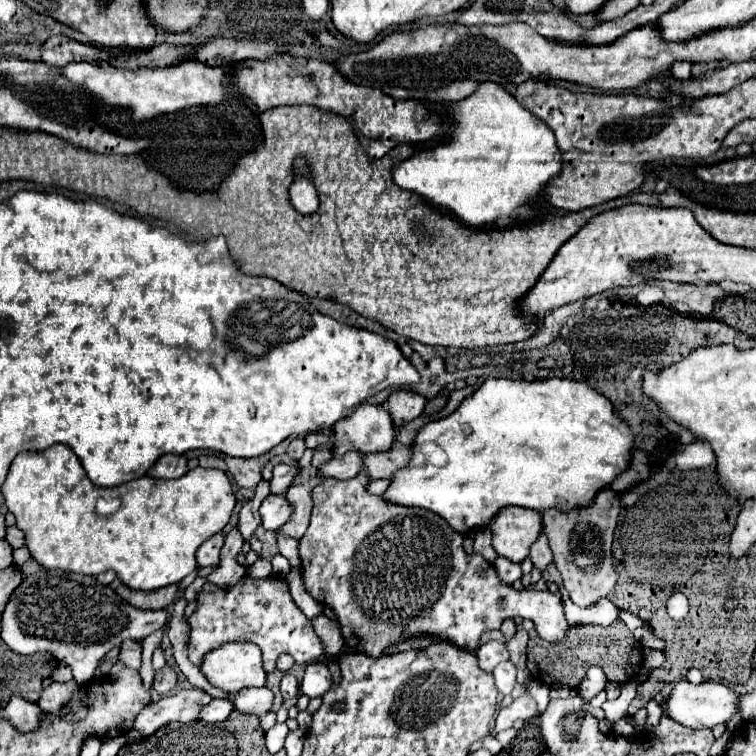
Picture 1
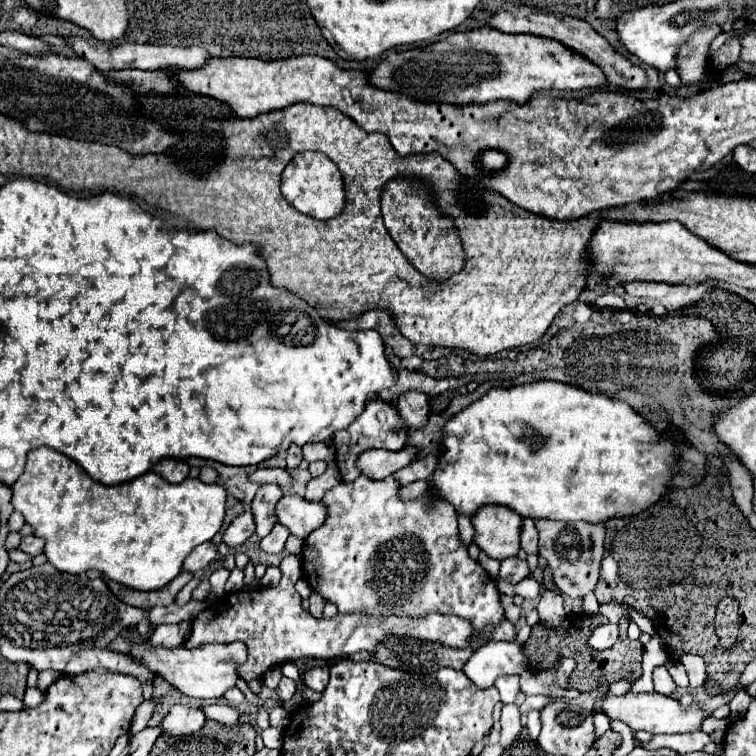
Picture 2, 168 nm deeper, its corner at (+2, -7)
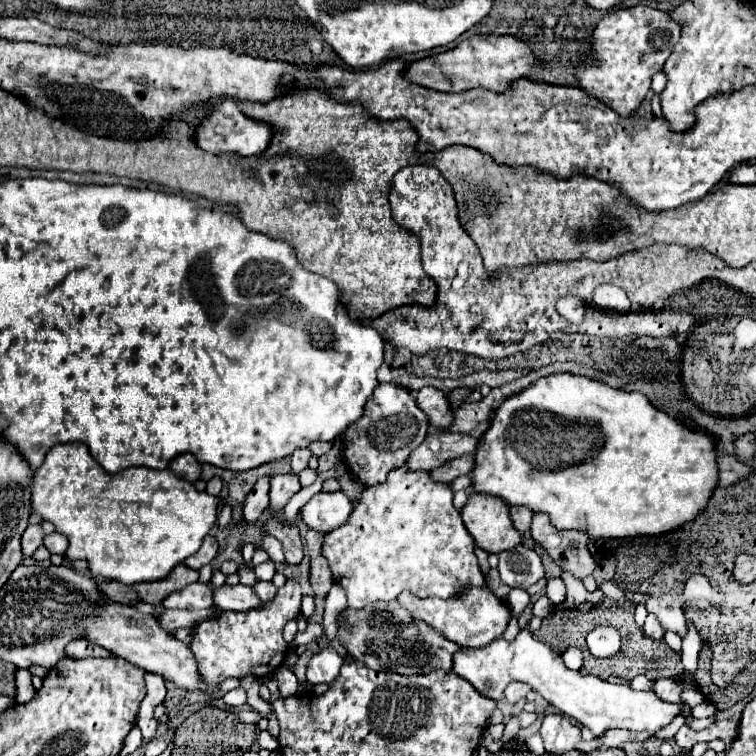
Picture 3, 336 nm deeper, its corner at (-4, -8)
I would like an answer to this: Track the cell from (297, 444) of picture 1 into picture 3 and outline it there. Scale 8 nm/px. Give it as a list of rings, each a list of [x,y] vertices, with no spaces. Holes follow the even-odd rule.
[[[296,449],[290,459],[292,459],[292,473],[300,473],[302,469],[308,467],[308,459],[312,457],[310,449]]]

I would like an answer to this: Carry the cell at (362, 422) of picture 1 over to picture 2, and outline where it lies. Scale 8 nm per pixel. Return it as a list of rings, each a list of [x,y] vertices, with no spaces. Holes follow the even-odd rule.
[[[368,400],[366,402],[366,408],[364,412],[360,414],[360,418],[356,418],[348,428],[344,430],[338,430],[332,438],[332,444],[336,448],[336,464],[340,468],[340,474],[342,474],[342,480],[344,482],[352,482],[354,478],[360,476],[360,472],[356,470],[354,462],[358,458],[360,452],[368,450],[368,448],[384,448],[384,450],[402,450],[406,446],[406,438],[408,438],[408,430],[404,428],[400,416],[398,416],[398,410],[388,404],[388,402],[382,402],[382,400]]]

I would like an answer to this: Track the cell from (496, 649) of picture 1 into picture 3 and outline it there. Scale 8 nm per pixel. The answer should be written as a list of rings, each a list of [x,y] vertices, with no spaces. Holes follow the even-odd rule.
[[[526,629],[520,631],[514,641],[496,639],[494,643],[480,649],[460,647],[458,655],[454,655],[452,671],[462,679],[468,679],[468,683],[474,685],[482,697],[494,701],[502,697],[502,691],[508,683],[524,681],[564,715],[588,725],[594,735],[616,727],[656,733],[676,717],[676,705],[660,701],[654,691],[634,691],[626,685],[612,685],[594,675],[582,675],[580,671],[568,669],[560,655],[556,655],[546,643],[536,641]]]

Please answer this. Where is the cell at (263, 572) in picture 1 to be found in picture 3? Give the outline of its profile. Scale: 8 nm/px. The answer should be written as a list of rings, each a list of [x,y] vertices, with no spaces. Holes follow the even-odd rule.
[[[266,561],[262,565],[256,565],[254,567],[254,573],[256,573],[258,581],[272,581],[272,577],[276,573],[276,565],[272,561]]]

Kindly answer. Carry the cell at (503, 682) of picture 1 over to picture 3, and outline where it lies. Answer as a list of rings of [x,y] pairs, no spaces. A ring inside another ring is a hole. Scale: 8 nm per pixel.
[[[510,683],[510,685],[506,687],[504,695],[506,695],[506,699],[508,699],[510,703],[516,703],[516,701],[524,699],[530,691],[532,691],[532,687],[526,685],[526,683]]]

